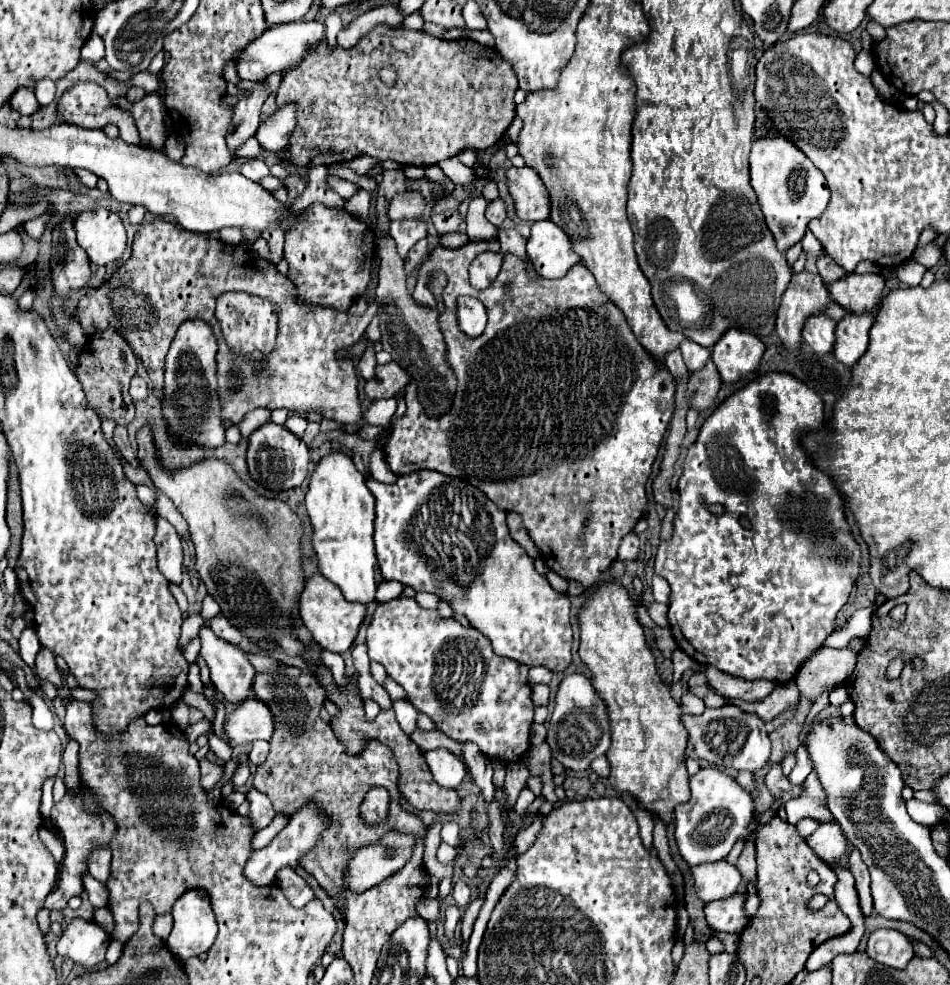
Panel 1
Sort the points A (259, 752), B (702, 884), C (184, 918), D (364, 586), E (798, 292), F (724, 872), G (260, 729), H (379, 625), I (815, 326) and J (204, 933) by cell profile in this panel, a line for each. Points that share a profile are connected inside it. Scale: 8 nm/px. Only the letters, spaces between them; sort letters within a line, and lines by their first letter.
A
B F
C J
D
E
G
H
I

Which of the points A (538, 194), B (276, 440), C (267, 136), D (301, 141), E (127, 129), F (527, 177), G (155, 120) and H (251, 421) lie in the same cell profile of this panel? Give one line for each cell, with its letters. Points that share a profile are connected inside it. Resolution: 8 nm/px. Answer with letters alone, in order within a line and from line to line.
A F
B
C
D
E
G
H

